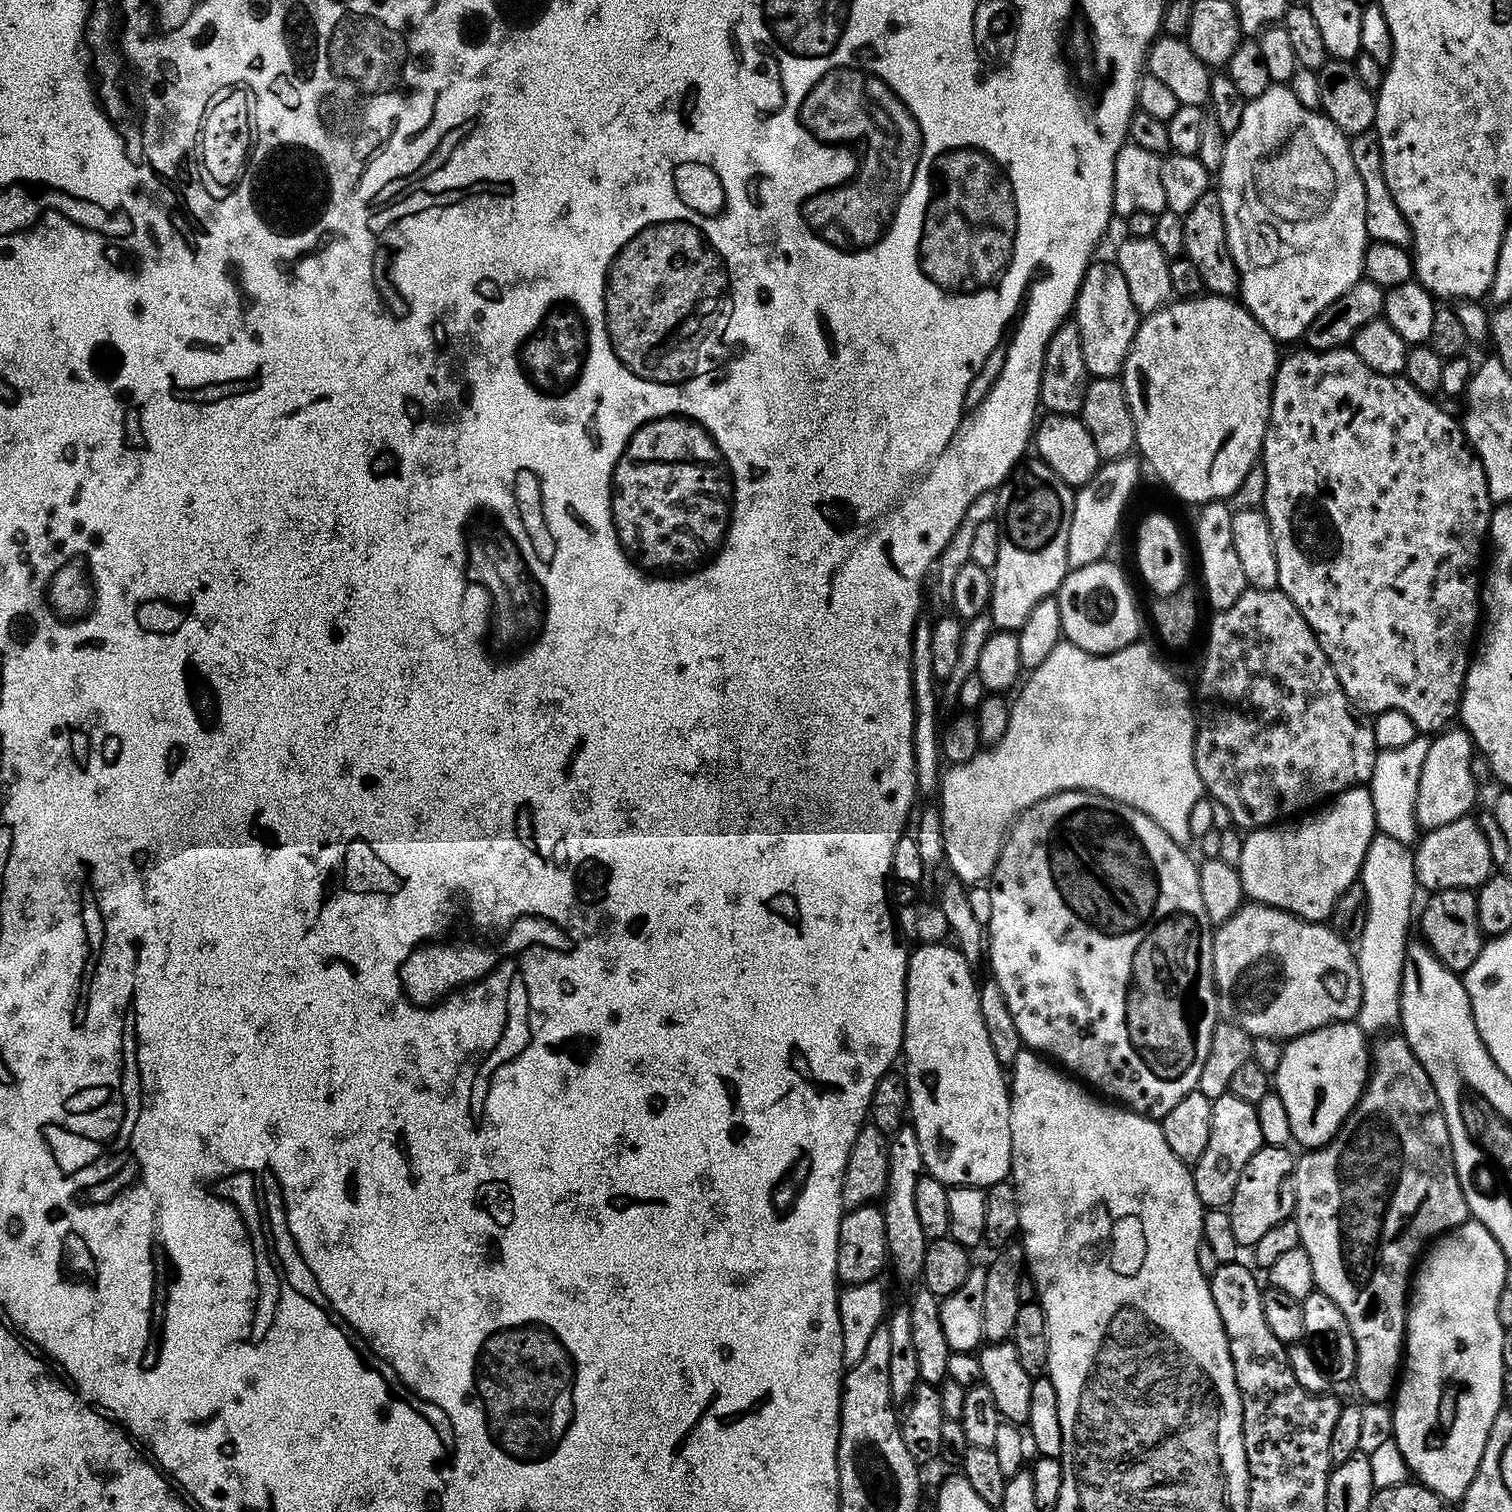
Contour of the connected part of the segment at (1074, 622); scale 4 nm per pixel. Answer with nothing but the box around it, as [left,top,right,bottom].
[1058,560,1141,656]

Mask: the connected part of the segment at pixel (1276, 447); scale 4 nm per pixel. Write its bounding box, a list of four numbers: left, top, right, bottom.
[1262,346,1494,733]

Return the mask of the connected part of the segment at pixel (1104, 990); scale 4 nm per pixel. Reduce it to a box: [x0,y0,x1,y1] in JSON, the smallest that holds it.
[986,792,1218,1121]

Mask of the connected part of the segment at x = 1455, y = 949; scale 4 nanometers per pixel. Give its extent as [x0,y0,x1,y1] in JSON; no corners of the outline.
[1419,888,1486,974]

